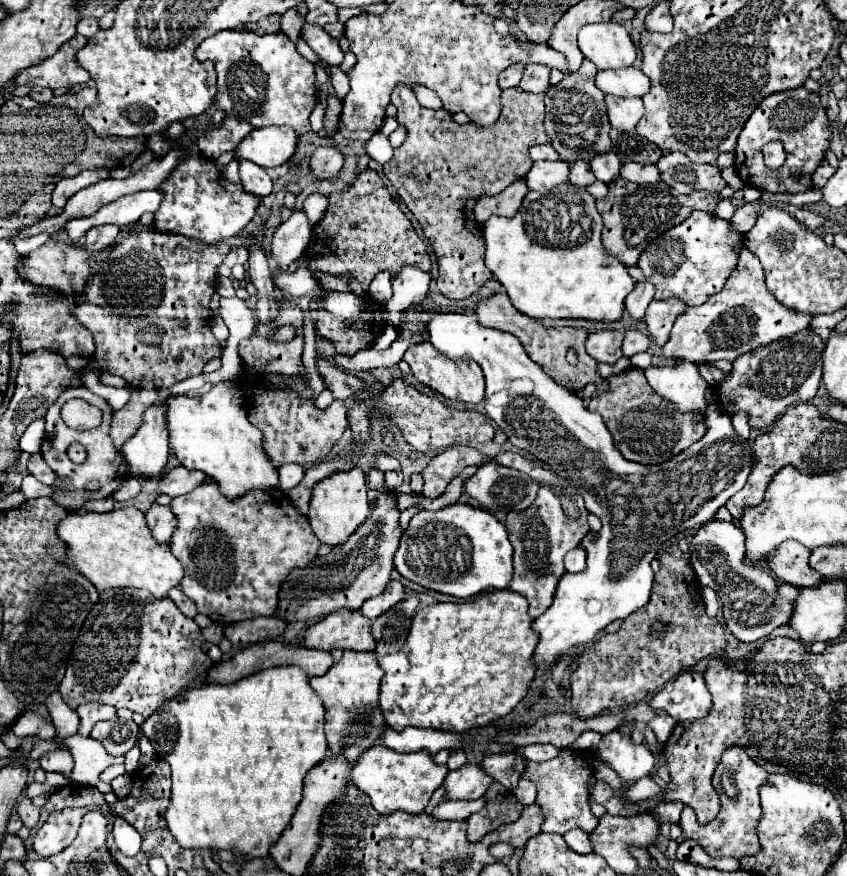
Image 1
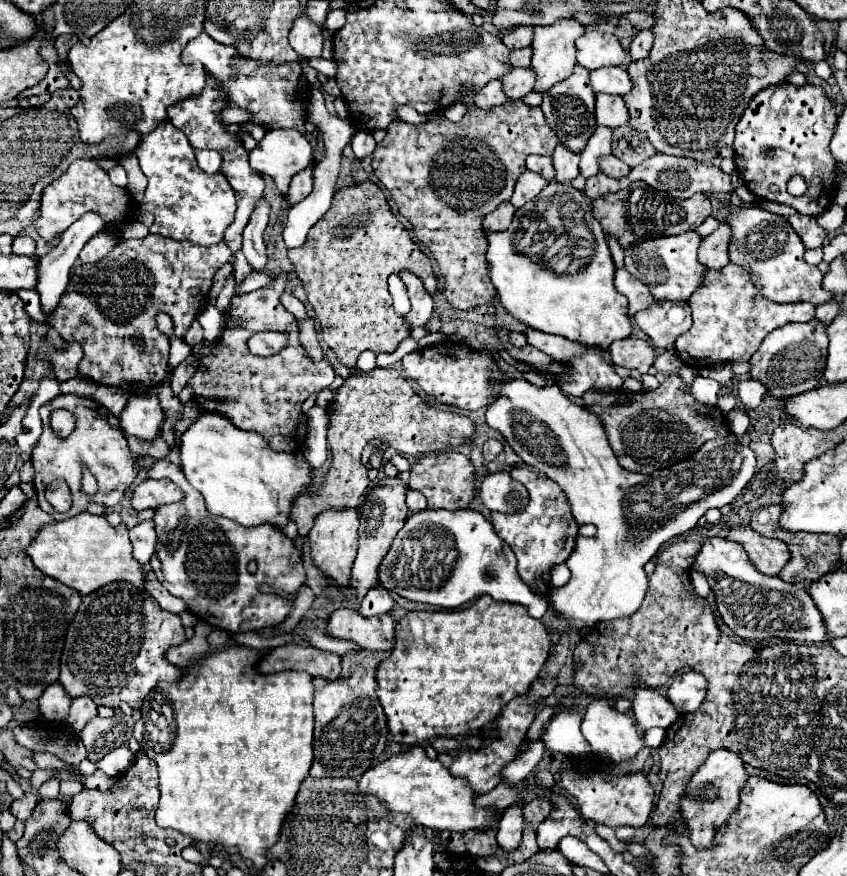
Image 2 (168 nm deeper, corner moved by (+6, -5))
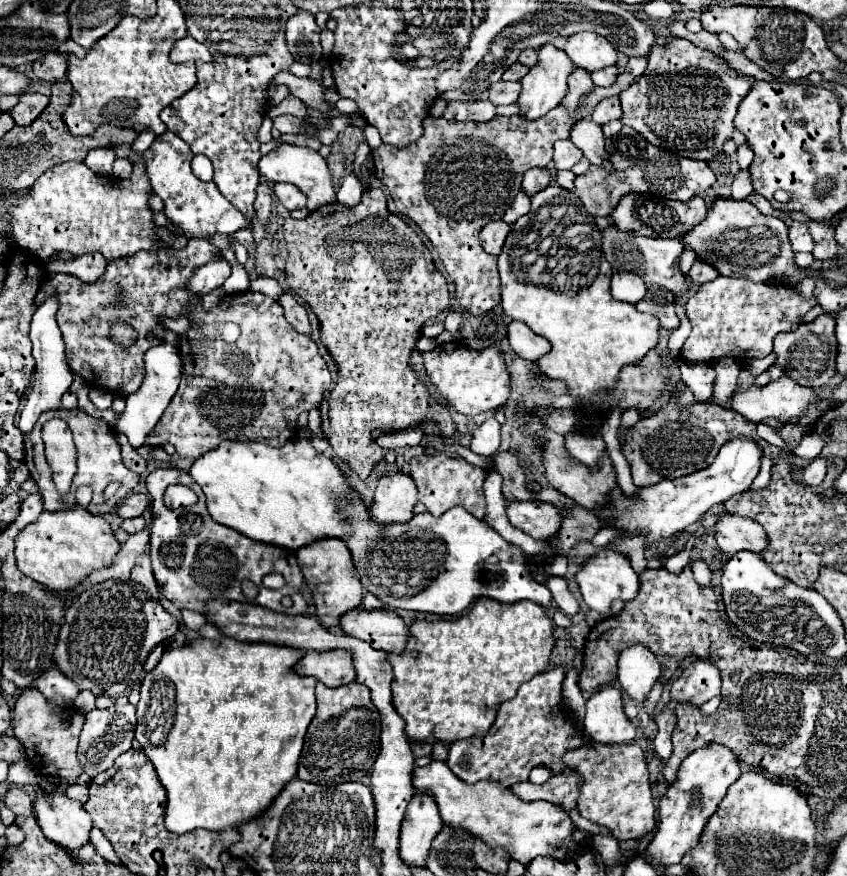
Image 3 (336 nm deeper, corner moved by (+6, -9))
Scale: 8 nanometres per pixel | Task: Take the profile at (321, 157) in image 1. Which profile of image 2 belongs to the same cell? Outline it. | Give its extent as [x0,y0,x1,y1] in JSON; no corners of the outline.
[288,165,314,203]

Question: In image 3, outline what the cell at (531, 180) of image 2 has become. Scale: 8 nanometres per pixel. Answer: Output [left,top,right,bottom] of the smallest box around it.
[502,193,530,225]

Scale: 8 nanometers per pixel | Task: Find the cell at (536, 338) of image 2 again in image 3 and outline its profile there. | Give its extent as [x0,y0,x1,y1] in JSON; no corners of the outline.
[508,321,550,361]

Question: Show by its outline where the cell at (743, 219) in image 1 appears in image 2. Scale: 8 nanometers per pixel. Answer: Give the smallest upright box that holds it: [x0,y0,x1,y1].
[698,223,732,269]

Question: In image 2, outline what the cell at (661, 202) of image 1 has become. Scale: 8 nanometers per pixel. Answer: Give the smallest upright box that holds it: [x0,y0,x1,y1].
[592,181,712,249]

